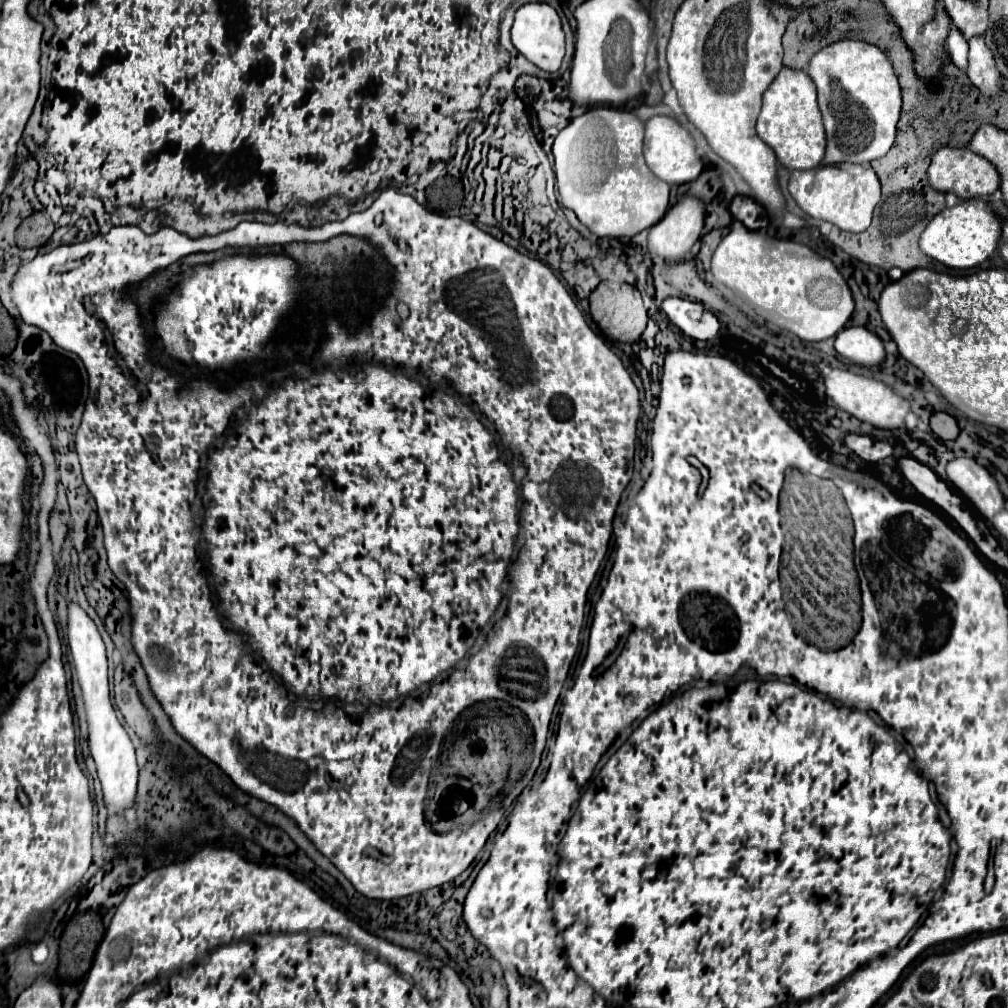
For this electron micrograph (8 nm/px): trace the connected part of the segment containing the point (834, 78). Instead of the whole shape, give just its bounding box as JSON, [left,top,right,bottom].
[807,40,901,164]

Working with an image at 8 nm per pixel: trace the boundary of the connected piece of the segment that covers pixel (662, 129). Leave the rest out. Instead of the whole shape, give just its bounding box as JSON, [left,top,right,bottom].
[643,116,703,184]

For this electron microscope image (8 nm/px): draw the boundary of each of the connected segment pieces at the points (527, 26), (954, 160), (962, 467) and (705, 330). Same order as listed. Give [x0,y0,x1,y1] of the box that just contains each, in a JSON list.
[[511,2,565,72],[927,148,999,200],[945,458,1005,520],[661,298,723,340]]

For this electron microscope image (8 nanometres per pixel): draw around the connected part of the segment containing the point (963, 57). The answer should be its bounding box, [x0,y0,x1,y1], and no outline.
[947,20,967,68]

